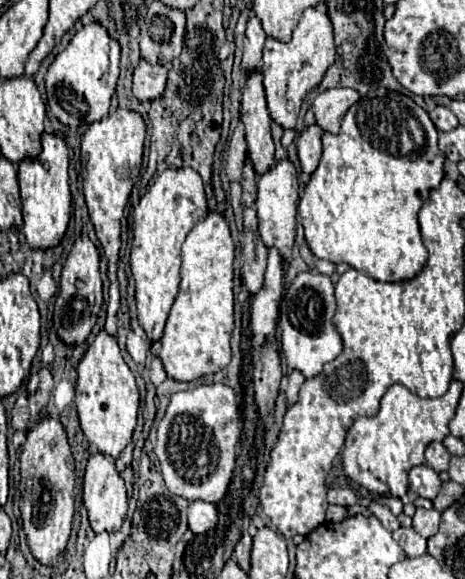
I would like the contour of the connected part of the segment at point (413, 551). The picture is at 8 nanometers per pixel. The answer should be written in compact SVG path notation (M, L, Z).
M412 527L410 529L400 529L400 539L398 545L404 549L408 557L420 557L426 553L426 539L420 537Z

